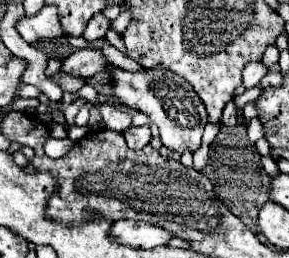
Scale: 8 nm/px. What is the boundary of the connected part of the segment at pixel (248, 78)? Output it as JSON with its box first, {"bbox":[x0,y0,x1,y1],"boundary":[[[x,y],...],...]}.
{"bbox":[244,62,268,88],"boundary":[[[250,62],[250,64],[246,64],[246,68],[244,68],[244,86],[246,86],[246,88],[258,86],[258,82],[262,80],[262,76],[264,76],[266,72],[268,72],[268,70],[264,68],[262,62]]]}

